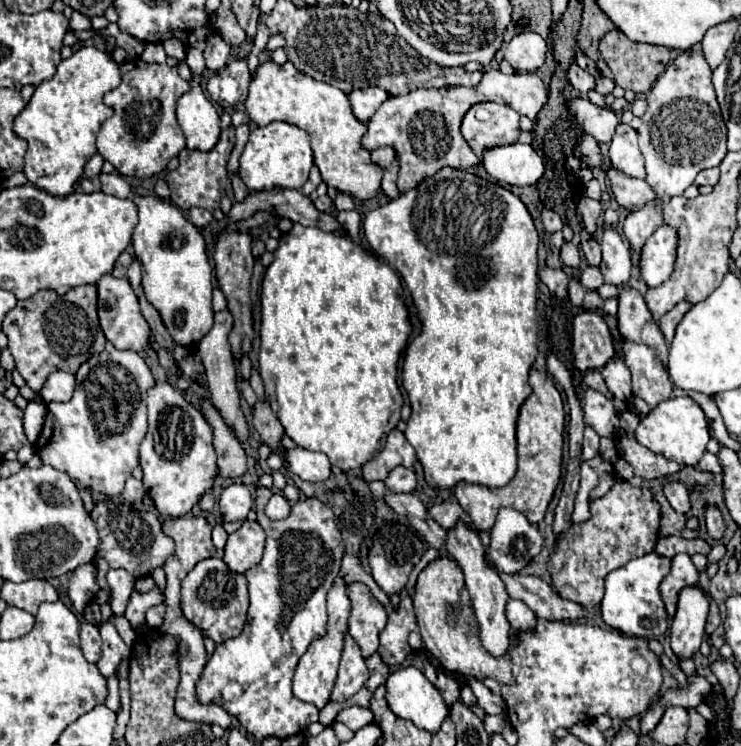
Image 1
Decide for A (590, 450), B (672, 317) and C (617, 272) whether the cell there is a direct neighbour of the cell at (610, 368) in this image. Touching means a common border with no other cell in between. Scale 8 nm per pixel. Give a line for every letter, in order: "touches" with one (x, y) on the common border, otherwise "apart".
A: apart
B: apart
C: apart

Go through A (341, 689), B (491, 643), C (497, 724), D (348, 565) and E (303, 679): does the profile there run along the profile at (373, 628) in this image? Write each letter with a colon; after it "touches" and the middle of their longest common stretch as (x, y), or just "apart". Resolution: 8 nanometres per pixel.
A: touches (357, 646)
B: apart
C: apart
D: touches (358, 581)
E: touches (350, 610)

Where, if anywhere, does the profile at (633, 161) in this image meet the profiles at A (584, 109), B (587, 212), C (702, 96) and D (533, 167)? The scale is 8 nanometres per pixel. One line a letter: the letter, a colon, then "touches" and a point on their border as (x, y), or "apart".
A: touches (614, 132)
B: apart
C: touches (644, 167)
D: apart

